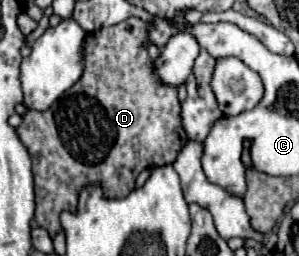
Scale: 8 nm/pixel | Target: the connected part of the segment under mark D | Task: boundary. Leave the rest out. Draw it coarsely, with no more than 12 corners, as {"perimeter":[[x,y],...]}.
{"perimeter":[[140,18],[90,34],[82,78],[16,132],[34,222],[130,194],[188,142]]}

